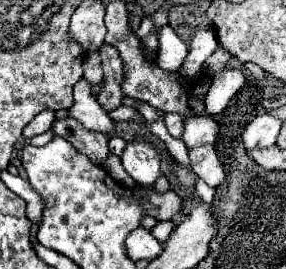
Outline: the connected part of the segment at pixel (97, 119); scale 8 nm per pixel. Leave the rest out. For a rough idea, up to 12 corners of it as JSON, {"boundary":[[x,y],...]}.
{"boundary":[[87,82],[75,84],[69,116],[87,130],[109,132],[113,120]]}

